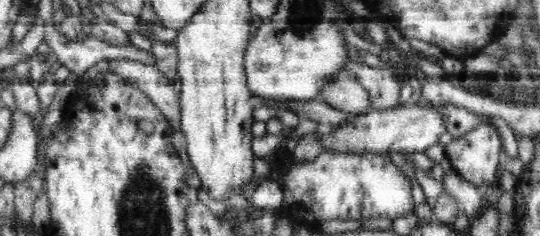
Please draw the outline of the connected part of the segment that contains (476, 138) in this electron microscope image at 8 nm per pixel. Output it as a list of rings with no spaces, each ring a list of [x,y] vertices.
[[[481,123],[473,130],[466,132],[463,136],[452,138],[445,147],[445,165],[457,171],[463,179],[477,186],[487,186],[491,188],[493,183],[497,183],[497,169],[501,167],[503,157],[503,141],[501,141],[498,129],[488,123]]]

